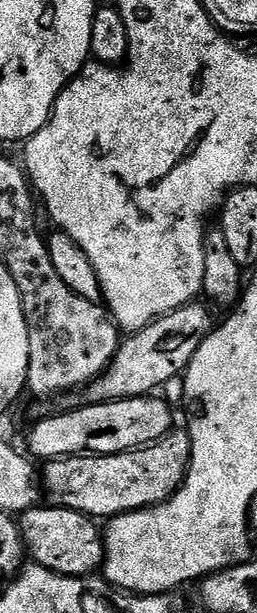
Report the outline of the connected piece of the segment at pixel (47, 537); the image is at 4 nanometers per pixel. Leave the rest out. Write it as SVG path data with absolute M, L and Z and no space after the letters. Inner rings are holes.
M35 506L21 513L18 520L18 528L22 531L22 542L35 565L39 568L47 568L58 572L62 576L89 576L99 571L102 562L102 549L104 547L104 536L93 519L77 512L71 508L56 508L53 506Z

